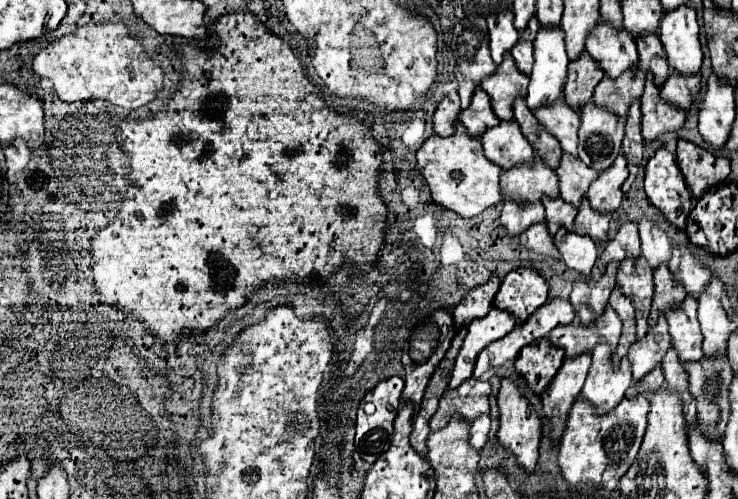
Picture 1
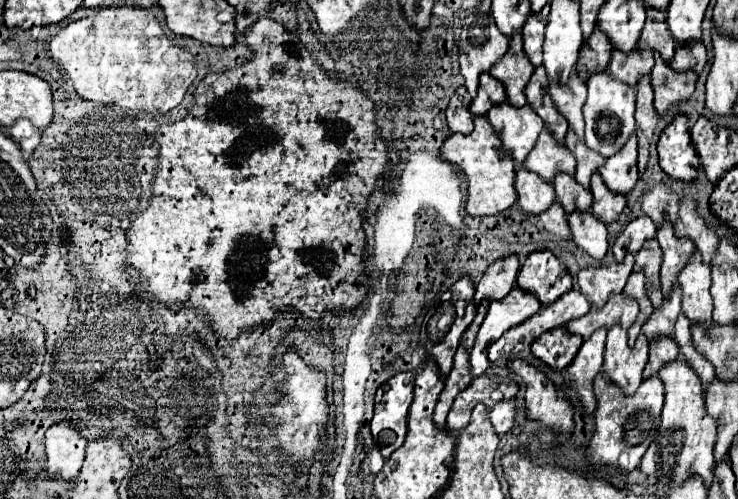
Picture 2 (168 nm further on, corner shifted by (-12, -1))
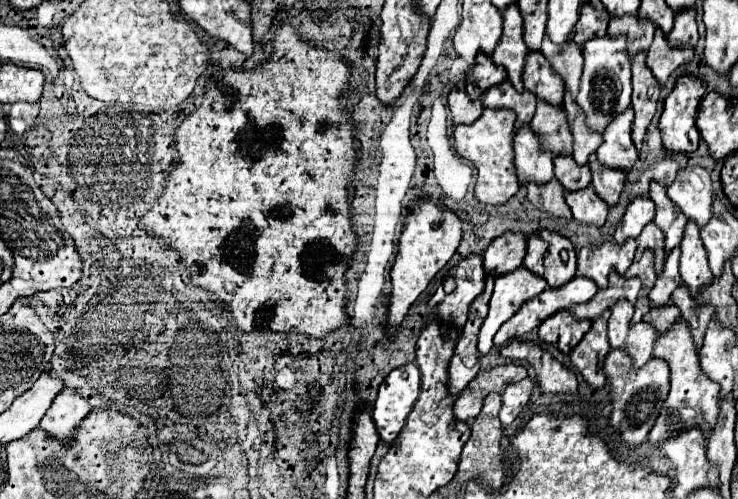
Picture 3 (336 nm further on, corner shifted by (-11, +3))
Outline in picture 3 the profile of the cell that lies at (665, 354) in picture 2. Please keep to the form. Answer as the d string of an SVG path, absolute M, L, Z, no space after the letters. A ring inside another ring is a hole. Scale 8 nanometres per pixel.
M667 305L667 307L651 309L647 317L643 317L643 321L649 321L657 329L657 335L663 335L679 321L679 317L681 317L679 309L675 305Z

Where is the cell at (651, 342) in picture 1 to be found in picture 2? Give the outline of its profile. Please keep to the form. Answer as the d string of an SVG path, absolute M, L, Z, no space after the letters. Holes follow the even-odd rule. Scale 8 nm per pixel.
M676 283L672 287L672 293L668 297L664 297L664 303L654 309L654 313L648 317L648 321L644 323L644 333L648 339L652 339L654 335L660 335L660 333L668 333L672 335L672 329L674 329L674 323L676 323L676 317L678 313L682 311L680 307L680 299L682 299L682 289L680 285Z

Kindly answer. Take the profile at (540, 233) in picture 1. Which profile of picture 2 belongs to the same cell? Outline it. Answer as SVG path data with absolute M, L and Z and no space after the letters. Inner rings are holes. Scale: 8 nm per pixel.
M554 201L548 211L538 215L538 227L544 229L544 231L550 231L550 233L556 233L564 239L572 239L572 231L568 227L566 213L564 213L564 209L558 201Z

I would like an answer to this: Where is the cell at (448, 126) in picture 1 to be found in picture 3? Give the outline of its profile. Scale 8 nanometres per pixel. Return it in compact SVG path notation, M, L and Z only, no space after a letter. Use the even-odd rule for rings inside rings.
M459 81L449 93L449 109L455 125L469 125L481 115L483 105L481 105L481 99L477 101L469 99L465 91L465 81Z

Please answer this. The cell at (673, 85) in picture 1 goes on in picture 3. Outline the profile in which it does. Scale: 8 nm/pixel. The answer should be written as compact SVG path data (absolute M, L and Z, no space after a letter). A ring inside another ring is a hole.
M693 9L675 15L675 25L673 31L667 35L667 41L671 41L671 45L691 45L691 47L697 45L699 33Z

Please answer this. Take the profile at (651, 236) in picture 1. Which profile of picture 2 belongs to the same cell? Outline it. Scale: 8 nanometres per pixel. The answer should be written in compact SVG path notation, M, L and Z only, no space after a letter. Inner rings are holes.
M654 185L648 193L642 197L642 211L656 223L662 223L662 215L668 213L674 221L678 209L678 195L672 193L666 185Z

